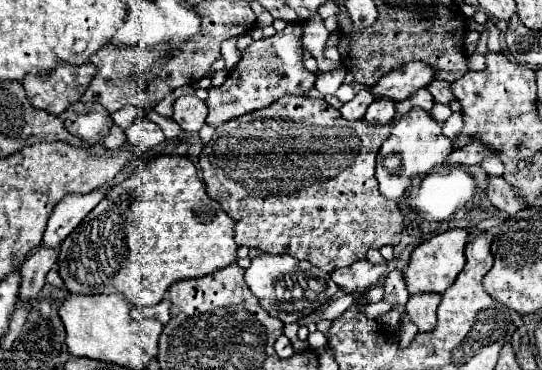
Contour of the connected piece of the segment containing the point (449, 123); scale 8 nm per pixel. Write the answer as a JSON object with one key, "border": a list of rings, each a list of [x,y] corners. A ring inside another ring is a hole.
{"border":[[[453,113],[445,123],[443,123],[443,133],[453,141],[459,135],[459,129],[463,127],[463,119],[461,113]]]}

